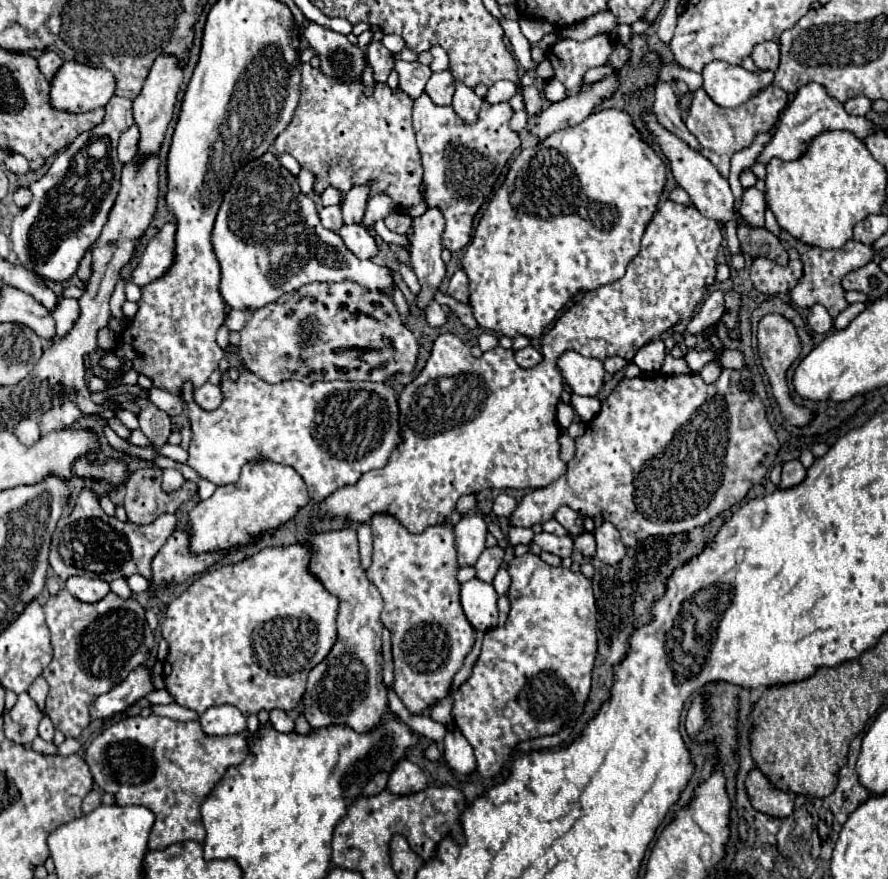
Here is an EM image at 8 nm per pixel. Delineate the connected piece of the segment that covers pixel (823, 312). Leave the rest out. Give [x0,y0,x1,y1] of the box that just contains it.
[807,305,833,333]

